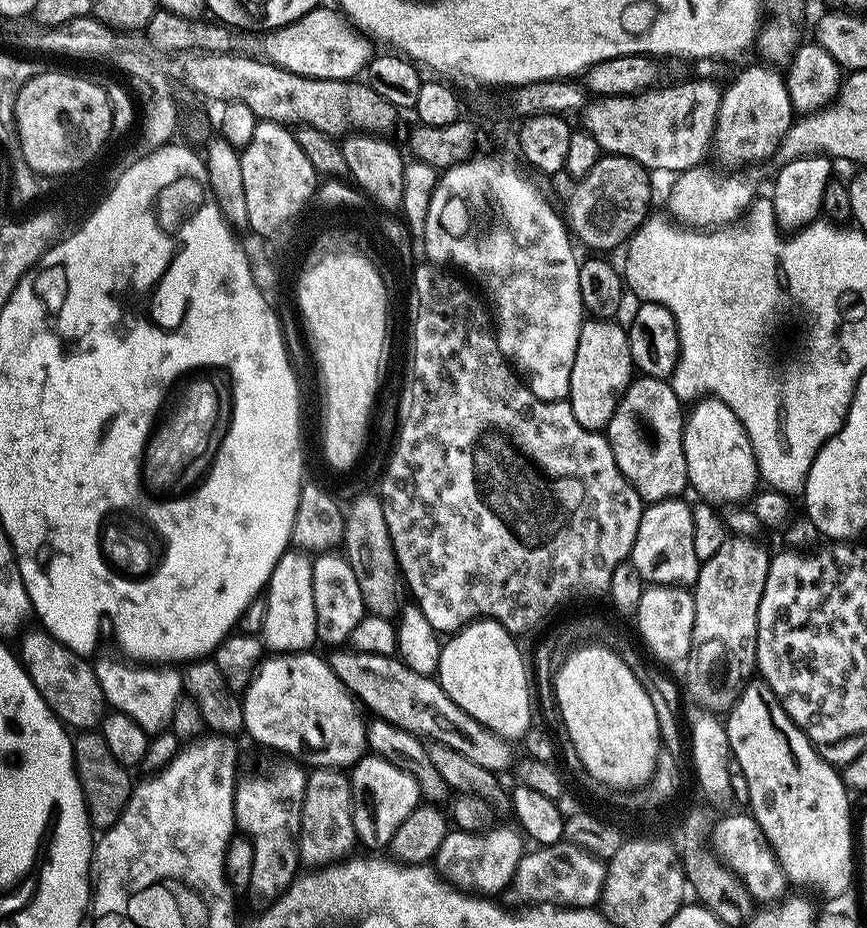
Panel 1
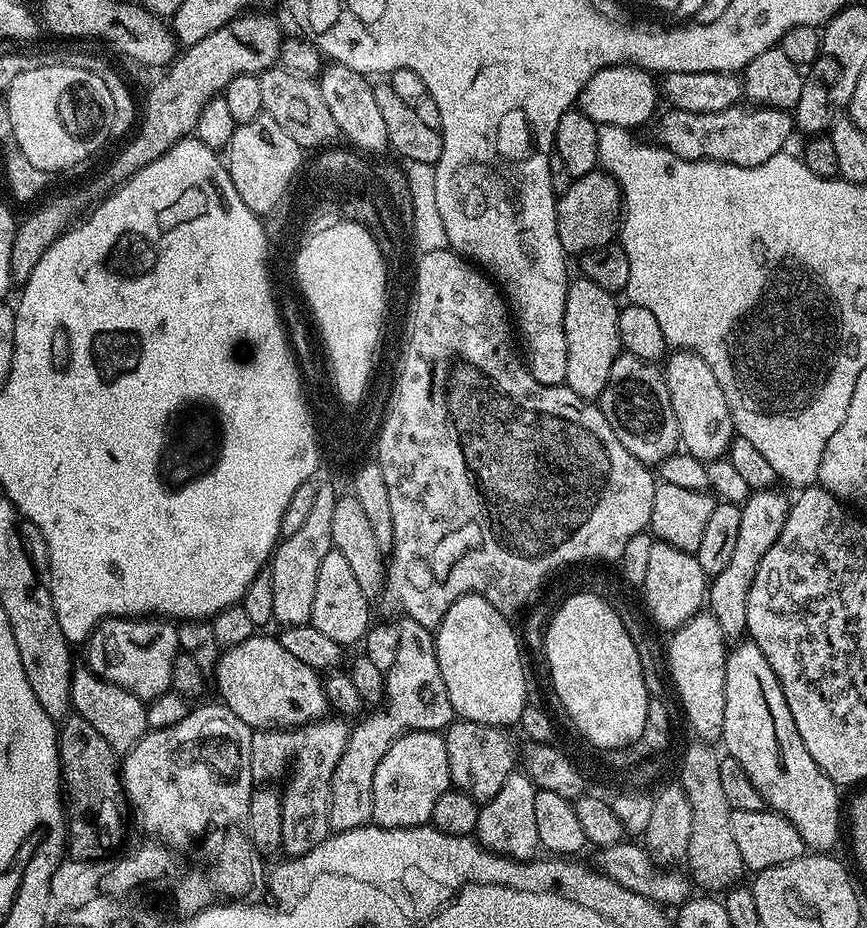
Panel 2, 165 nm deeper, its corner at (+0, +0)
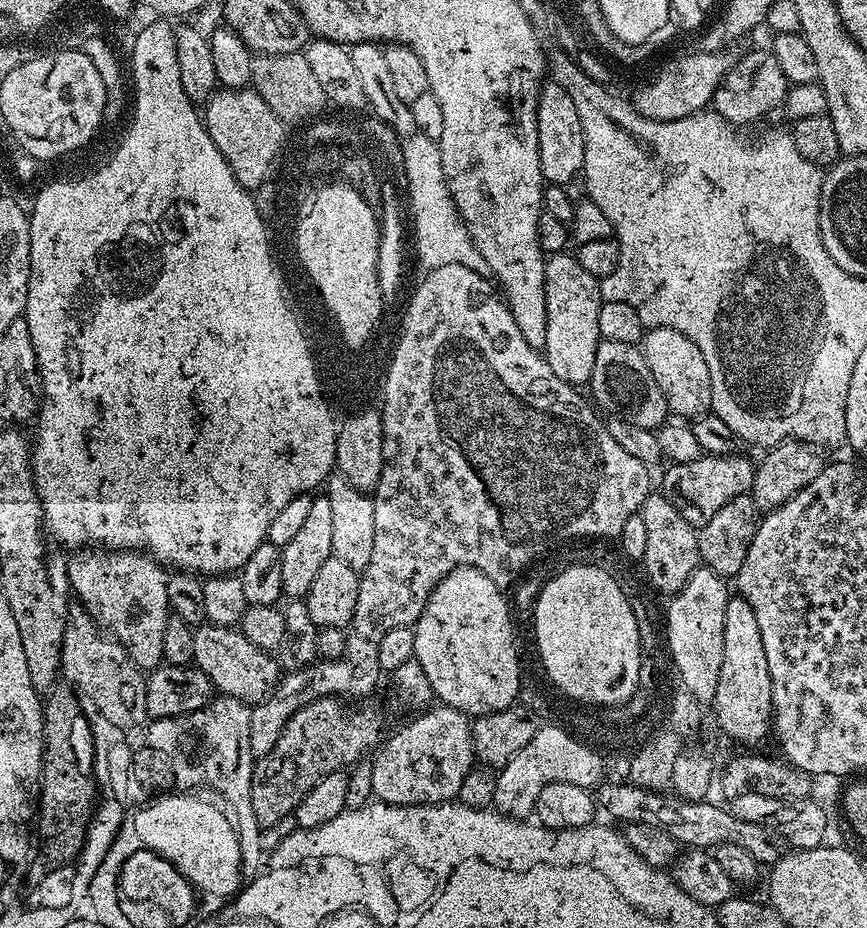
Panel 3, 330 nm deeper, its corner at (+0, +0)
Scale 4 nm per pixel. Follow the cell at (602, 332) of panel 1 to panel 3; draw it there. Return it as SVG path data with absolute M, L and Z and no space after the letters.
M567 251L549 255L544 261L546 290L546 342L542 355L550 370L573 386L587 385L594 374L594 354L598 354L598 310L601 306L600 280L585 270Z

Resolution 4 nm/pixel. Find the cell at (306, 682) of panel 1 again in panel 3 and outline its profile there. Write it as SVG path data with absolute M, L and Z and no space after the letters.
M203 623L191 633L194 642L194 663L210 678L213 689L225 696L245 702L264 700L276 689L282 669L279 659L271 652L264 652L250 638L236 628L223 628L217 624Z

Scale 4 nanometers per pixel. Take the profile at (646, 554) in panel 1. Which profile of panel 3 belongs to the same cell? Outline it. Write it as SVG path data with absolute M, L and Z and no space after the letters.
M701 454L694 461L681 464L669 463L668 469L664 472L663 496L672 503L674 510L678 510L678 514L682 514L682 518L686 518L686 522L694 526L710 522L710 518L714 518L714 514L718 514L718 510L722 510L722 506L730 502L730 498L752 491L756 470L753 461L750 462L746 457L740 455L709 456Z

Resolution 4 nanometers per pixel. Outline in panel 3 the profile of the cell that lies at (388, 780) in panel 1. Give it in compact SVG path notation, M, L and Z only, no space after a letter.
M432 706L413 716L416 717L405 728L389 735L371 757L372 795L382 804L455 801L460 795L462 778L474 767L472 720L467 712L447 706Z

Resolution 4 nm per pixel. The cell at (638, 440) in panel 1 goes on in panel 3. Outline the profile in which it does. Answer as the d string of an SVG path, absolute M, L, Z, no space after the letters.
M601 340L598 354L594 354L591 388L591 399L602 412L608 412L609 417L617 416L626 422L634 422L634 426L653 430L669 419L666 398L662 390L658 390L658 382L654 382L654 374L650 374L650 366L646 366L646 358L635 344Z

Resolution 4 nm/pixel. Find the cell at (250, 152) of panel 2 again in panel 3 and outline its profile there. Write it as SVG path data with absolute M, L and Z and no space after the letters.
M220 88L208 97L202 108L204 128L214 146L226 158L234 178L246 190L256 190L267 181L269 160L286 139L286 125L262 102L255 88Z

